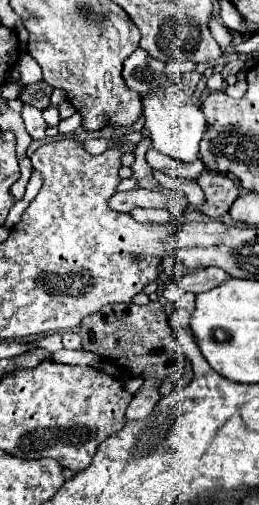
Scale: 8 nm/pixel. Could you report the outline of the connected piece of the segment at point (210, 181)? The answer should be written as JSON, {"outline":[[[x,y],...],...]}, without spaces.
{"outline":[[[203,173],[199,177],[199,185],[205,191],[205,205],[201,207],[201,211],[213,219],[219,219],[221,215],[225,215],[241,193],[239,185],[231,181],[227,175]]]}

